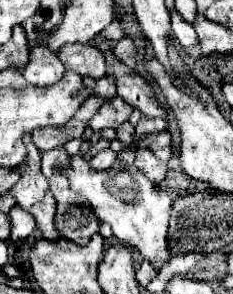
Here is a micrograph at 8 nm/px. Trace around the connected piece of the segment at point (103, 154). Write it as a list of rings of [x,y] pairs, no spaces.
[[[110,148],[97,153],[90,161],[91,166],[97,170],[108,170],[117,161],[117,153]]]

